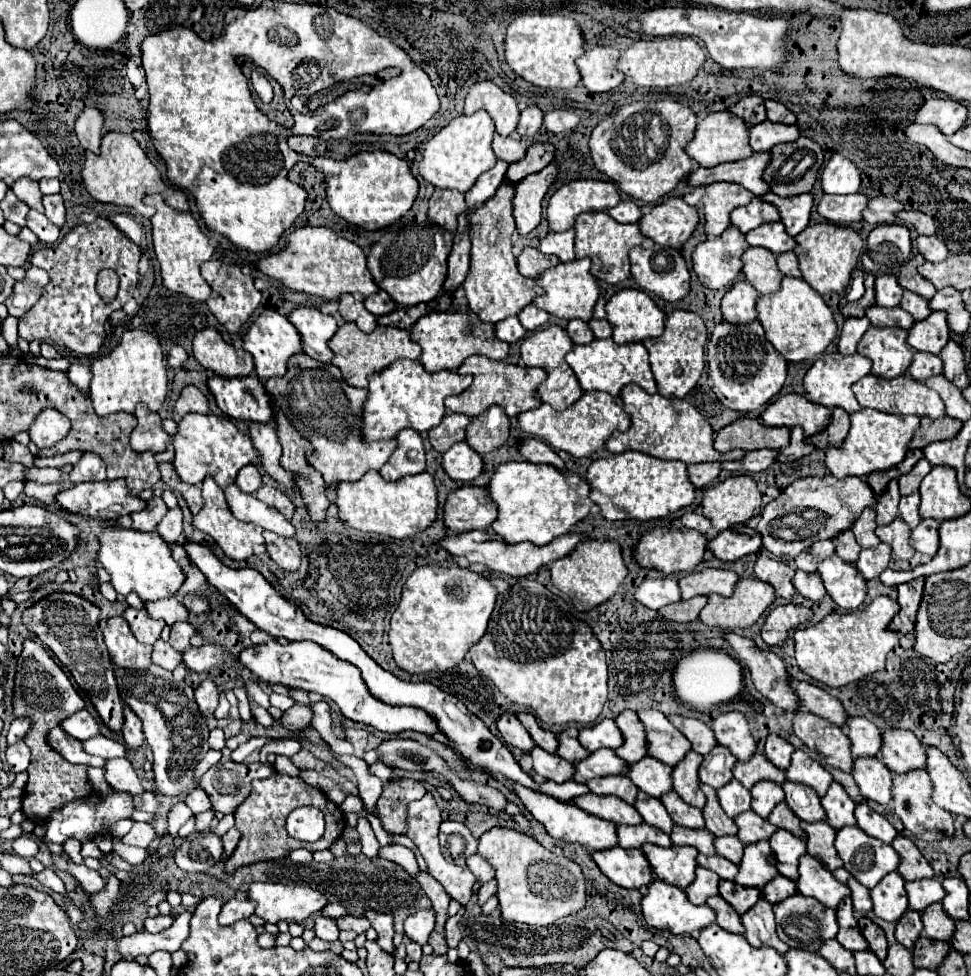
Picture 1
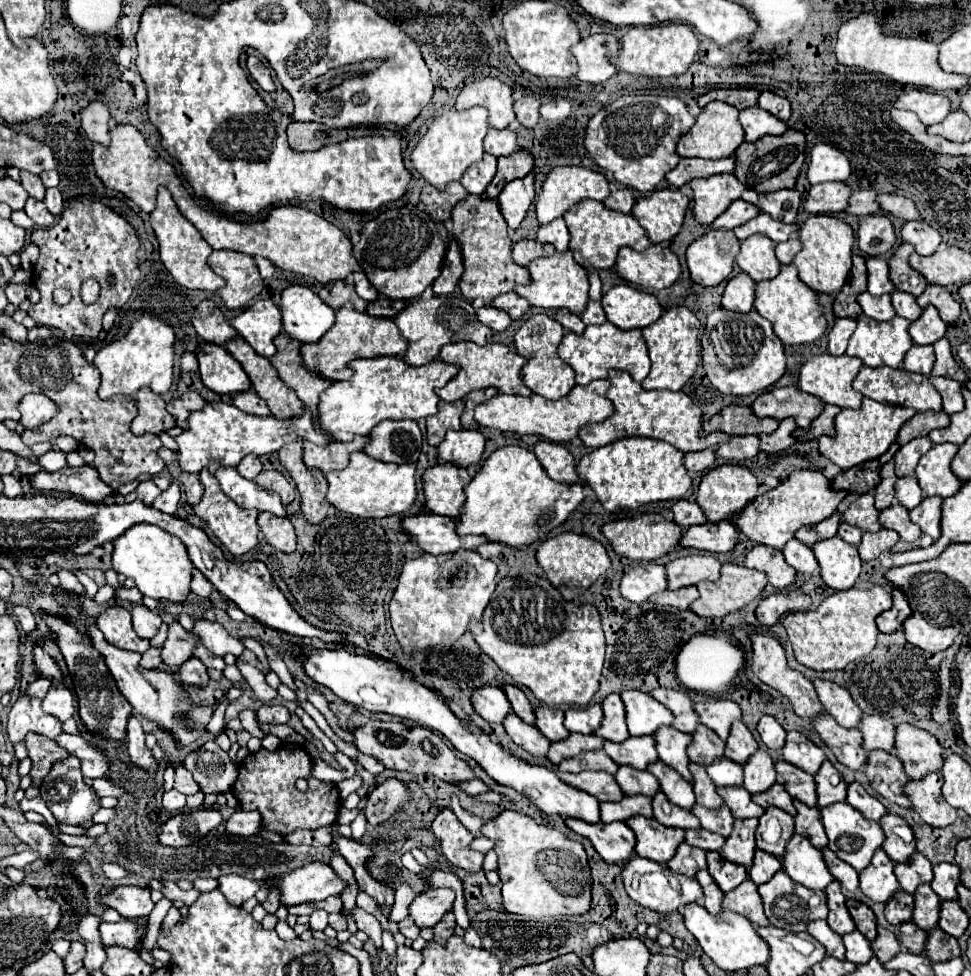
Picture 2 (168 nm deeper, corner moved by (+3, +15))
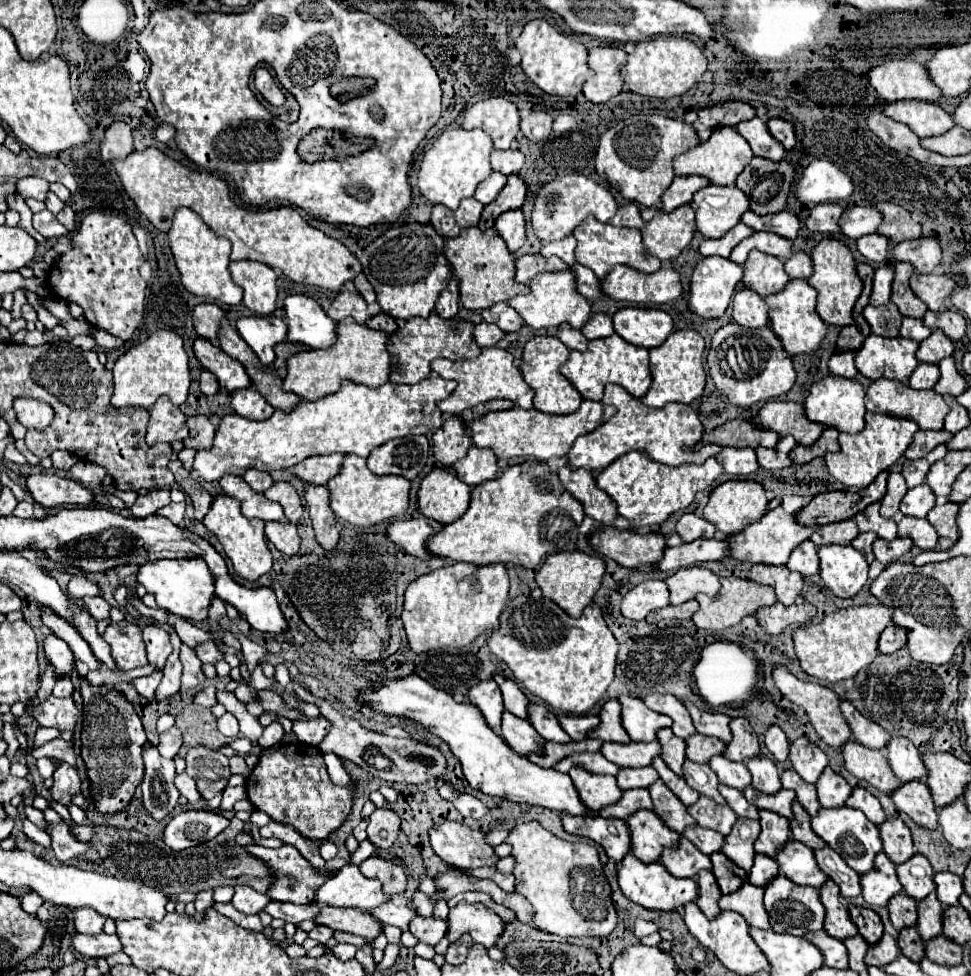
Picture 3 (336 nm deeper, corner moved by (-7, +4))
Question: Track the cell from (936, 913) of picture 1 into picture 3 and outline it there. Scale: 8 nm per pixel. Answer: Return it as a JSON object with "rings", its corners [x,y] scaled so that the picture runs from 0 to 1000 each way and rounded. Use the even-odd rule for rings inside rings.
{"rings":[[[959,915],[953,921],[944,925],[946,942],[944,942],[944,954],[951,960],[951,964],[957,964],[965,958],[969,958],[971,952],[971,927],[967,925],[965,917]]]}

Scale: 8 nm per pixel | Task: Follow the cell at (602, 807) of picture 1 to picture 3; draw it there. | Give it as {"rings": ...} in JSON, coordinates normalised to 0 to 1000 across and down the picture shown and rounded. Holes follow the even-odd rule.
{"rings":[[[590,786],[586,790],[586,796],[590,798],[590,804],[596,810],[598,821],[611,831],[617,831],[619,827],[635,823],[642,815],[633,796],[629,794],[613,794],[613,792],[600,790],[598,786]]]}

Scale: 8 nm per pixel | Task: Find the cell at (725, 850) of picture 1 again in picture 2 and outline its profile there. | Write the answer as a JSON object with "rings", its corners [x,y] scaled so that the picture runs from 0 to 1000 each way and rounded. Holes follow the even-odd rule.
{"rings":[[[714,824],[712,832],[720,838],[722,846],[730,852],[738,852],[743,857],[751,857],[753,855],[753,844],[755,844],[755,834],[753,830],[745,824],[743,828],[726,828],[722,824]]]}

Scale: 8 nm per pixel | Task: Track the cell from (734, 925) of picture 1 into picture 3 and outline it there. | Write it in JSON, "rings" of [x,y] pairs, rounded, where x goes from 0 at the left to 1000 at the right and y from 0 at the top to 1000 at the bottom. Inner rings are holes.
{"rings":[[[722,892],[718,897],[718,907],[720,907],[720,921],[718,921],[720,931],[730,942],[736,942],[743,935],[743,931],[738,929],[738,925],[743,921],[743,911],[736,903],[736,897],[732,892]]]}

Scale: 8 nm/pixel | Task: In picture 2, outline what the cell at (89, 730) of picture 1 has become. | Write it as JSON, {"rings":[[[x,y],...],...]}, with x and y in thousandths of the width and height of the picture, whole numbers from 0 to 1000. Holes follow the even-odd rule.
{"rings":[[[53,703],[48,713],[42,717],[42,725],[67,740],[77,732],[77,715],[67,703]]]}

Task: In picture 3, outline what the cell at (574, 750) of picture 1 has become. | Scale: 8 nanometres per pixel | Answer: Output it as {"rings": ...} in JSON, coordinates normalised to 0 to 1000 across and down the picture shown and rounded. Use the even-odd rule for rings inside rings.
{"rings":[[[545,722],[545,739],[547,743],[553,747],[553,751],[563,757],[563,759],[572,759],[572,761],[586,761],[586,753],[580,749],[580,745],[576,745],[576,737],[574,733],[561,724],[561,722]]]}

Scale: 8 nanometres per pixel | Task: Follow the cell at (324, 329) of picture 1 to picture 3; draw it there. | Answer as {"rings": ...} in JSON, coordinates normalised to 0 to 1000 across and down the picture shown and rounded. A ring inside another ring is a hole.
{"rings":[[[298,302],[294,306],[294,325],[296,325],[296,347],[302,351],[312,351],[322,358],[337,358],[347,349],[347,331],[331,317],[331,313],[314,302]]]}

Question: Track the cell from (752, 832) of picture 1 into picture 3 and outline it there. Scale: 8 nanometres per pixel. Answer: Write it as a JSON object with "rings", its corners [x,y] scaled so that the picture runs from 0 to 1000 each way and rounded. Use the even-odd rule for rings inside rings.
{"rings":[[[740,804],[740,810],[743,810],[743,815],[749,819],[749,825],[751,825],[761,837],[782,839],[782,829],[775,827],[773,823],[769,823],[769,819],[765,817],[763,810],[759,810],[759,808],[755,808],[755,806],[747,806],[747,804]]]}

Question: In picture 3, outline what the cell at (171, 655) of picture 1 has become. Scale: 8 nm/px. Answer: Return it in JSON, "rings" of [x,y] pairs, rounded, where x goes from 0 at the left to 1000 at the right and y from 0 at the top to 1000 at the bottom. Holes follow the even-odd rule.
{"rings":[[[158,688],[153,694],[137,696],[137,702],[139,702],[139,706],[141,706],[147,714],[151,714],[153,718],[158,718],[158,714],[160,714],[160,706],[162,706],[162,702],[166,700],[166,694],[168,694],[166,688]]]}

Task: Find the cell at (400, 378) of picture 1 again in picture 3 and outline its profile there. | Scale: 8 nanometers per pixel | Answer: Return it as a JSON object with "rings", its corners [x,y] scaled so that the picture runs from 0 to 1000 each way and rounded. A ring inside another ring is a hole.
{"rings":[[[444,384],[438,390],[432,390],[429,394],[409,394],[409,392],[396,392],[392,397],[376,397],[372,392],[355,390],[351,392],[351,399],[343,405],[335,405],[326,411],[312,411],[306,415],[300,423],[283,421],[281,427],[273,431],[256,431],[246,425],[232,425],[223,438],[219,458],[215,462],[203,462],[199,481],[209,493],[226,493],[230,487],[250,487],[254,481],[267,481],[267,483],[285,483],[285,481],[300,481],[302,476],[310,474],[316,468],[322,466],[339,466],[339,464],[366,464],[372,468],[380,468],[382,460],[407,450],[407,448],[419,448],[419,446],[432,446],[448,442],[456,435],[456,423],[452,421],[450,413],[460,409],[464,401],[469,401],[471,392],[460,390],[452,384]]]}

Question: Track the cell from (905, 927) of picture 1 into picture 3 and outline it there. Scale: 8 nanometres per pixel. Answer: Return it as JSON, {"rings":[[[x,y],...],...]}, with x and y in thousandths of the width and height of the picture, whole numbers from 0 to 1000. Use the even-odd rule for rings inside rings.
{"rings":[[[932,915],[922,917],[916,923],[913,931],[916,931],[918,946],[924,954],[928,954],[932,950],[942,950],[942,946],[944,946],[944,927],[936,917],[932,917]]]}

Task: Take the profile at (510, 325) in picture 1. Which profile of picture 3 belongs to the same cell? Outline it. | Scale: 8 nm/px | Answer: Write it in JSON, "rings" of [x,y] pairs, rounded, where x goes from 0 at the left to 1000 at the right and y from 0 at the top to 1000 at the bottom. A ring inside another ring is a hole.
{"rings":[[[497,329],[489,335],[487,343],[489,343],[489,349],[491,349],[493,356],[508,356],[520,345],[520,339],[516,339],[514,335],[508,335],[508,333]]]}

